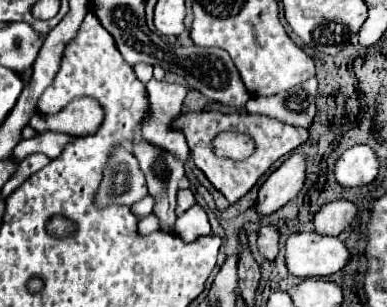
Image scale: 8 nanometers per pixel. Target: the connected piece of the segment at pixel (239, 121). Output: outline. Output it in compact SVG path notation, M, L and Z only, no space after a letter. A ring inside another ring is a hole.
M200 110L200 112L182 112L178 118L172 120L172 128L182 132L194 164L205 174L209 182L221 192L230 204L233 204L246 192L252 190L252 186L260 180L260 176L284 154L288 154L290 150L298 148L300 144L304 144L308 140L308 130L306 128L296 128L290 124L284 124L280 120L272 120L268 116L256 116L256 114L222 114L218 110ZM222 130L238 130L238 132L248 132L252 134L252 138L256 140L256 152L244 160L244 162L234 162L234 160L226 160L218 158L212 152L212 138L222 132Z

